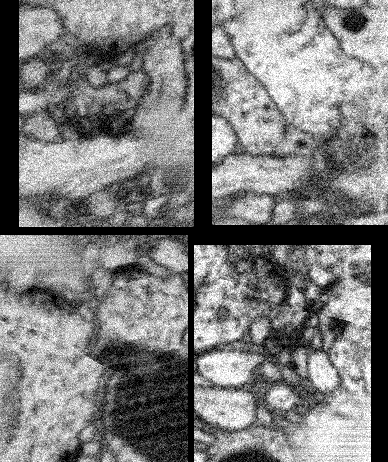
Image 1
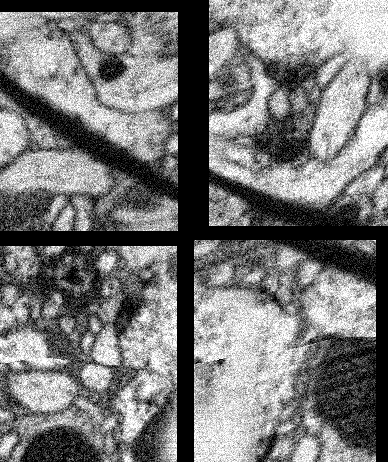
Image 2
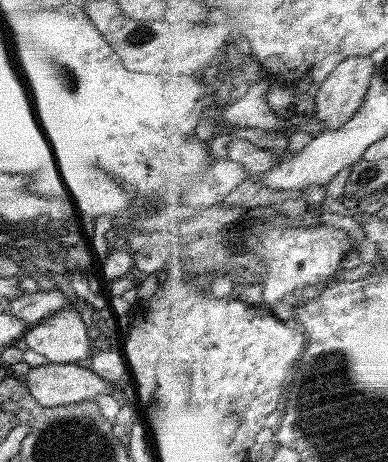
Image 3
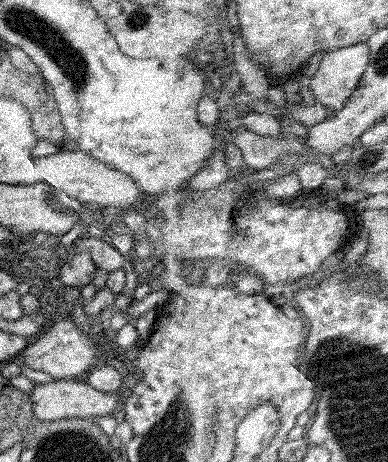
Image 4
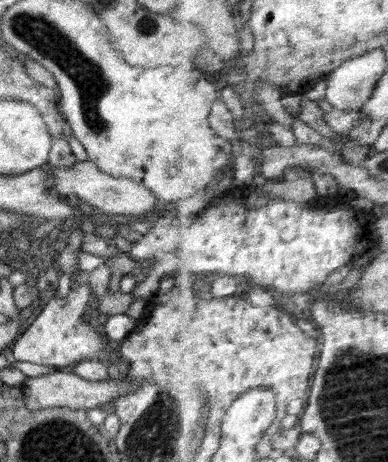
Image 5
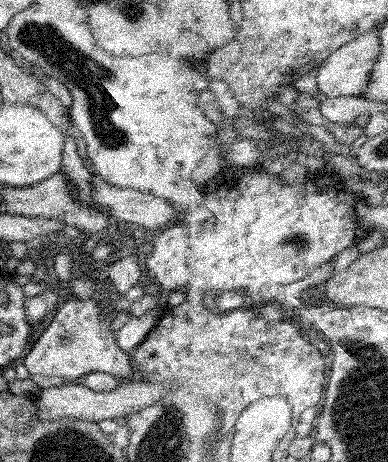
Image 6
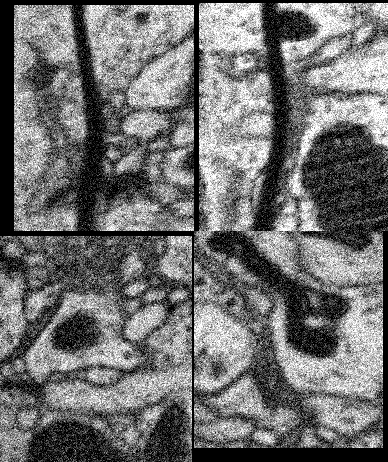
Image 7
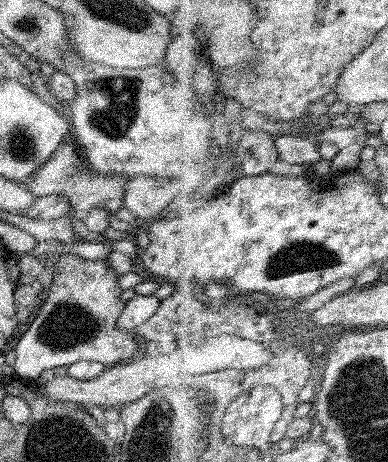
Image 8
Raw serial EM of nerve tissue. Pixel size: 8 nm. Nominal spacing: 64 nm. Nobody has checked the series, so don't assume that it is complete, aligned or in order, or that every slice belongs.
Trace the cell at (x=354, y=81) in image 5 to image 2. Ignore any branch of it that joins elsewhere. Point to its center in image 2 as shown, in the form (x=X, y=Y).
(x=344, y=102)

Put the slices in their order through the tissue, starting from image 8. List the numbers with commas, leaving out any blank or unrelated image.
8, 7, 6, 5, 4, 3, 2, 1

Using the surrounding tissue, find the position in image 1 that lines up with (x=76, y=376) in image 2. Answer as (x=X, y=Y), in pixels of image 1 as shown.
(x=265, y=394)

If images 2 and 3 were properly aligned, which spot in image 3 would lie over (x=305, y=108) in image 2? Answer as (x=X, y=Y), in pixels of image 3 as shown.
(x=307, y=96)

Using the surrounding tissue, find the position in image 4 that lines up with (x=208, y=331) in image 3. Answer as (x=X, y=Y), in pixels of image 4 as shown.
(x=231, y=335)

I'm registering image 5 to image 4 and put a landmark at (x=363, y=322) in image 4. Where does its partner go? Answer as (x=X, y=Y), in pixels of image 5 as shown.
(x=375, y=331)

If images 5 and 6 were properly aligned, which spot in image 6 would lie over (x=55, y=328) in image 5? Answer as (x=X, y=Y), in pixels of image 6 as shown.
(x=65, y=339)

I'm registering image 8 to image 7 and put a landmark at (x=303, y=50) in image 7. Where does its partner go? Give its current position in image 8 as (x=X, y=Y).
(x=320, y=280)

